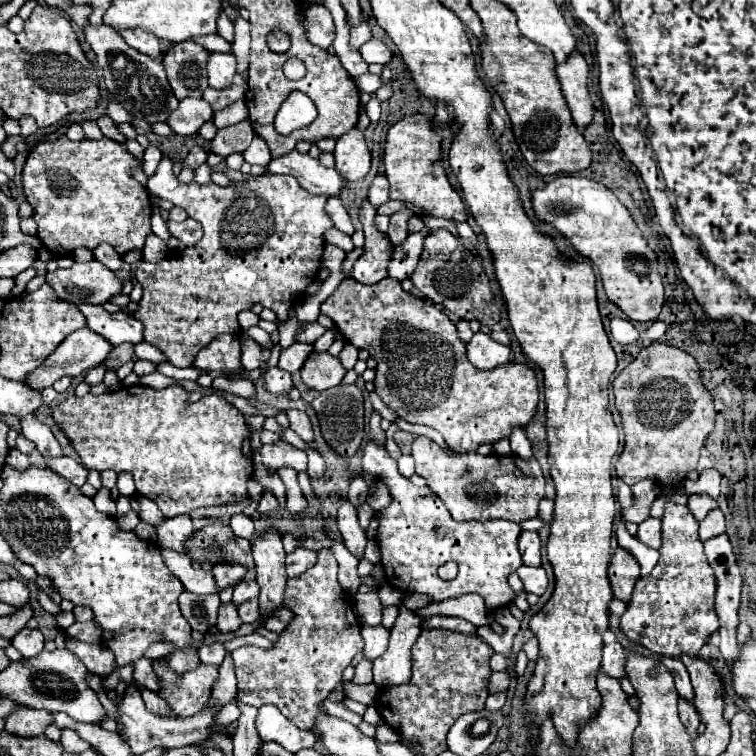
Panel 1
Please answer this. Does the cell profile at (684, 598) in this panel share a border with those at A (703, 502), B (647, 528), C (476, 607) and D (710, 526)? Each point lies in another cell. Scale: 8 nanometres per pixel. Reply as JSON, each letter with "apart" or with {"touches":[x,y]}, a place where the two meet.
{"A":{"touches":[692,513]},"B":{"touches":[661,534]},"C":"apart","D":{"touches":[698,532]}}

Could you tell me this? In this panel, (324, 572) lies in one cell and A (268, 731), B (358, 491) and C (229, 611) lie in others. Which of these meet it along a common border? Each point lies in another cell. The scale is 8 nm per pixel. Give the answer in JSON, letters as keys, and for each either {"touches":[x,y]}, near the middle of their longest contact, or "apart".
{"A":{"touches":[285,716]},"B":"apart","C":"apart"}

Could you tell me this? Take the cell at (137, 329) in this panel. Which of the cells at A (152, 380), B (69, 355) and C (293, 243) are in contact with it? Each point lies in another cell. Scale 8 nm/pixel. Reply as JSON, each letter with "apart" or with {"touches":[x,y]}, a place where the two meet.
{"A":"apart","B":{"touches":[99,334]},"C":{"touches":[142,323]}}

